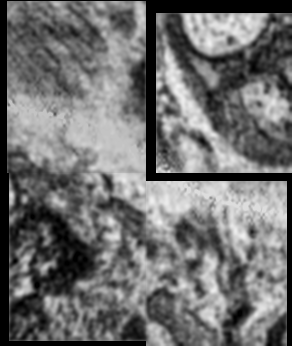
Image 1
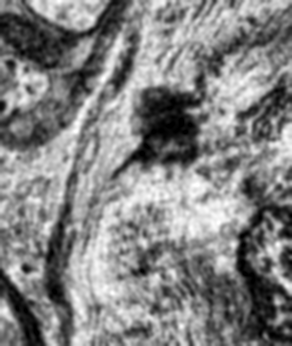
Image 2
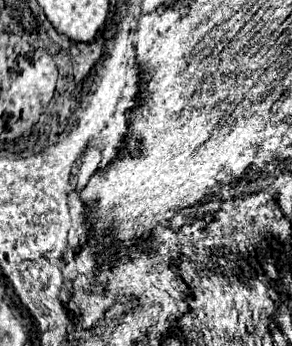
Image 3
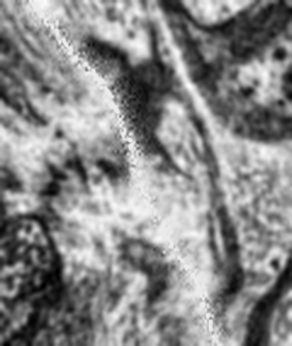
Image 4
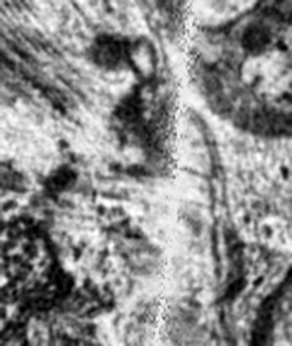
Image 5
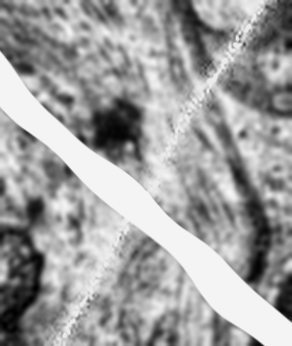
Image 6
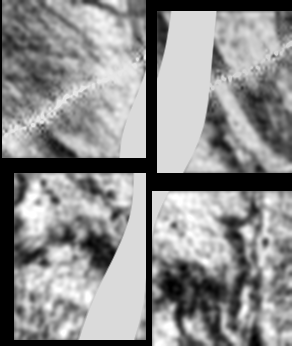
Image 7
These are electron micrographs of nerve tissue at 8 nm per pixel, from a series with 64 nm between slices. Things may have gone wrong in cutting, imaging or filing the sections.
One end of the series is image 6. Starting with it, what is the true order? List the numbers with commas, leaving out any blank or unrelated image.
6, 2, 4, 5, 1, 3, 7

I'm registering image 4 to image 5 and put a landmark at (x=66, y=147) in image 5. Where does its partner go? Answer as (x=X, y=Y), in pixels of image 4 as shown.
(x=69, y=145)

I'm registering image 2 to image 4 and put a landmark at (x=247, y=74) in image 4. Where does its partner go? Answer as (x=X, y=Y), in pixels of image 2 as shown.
(x=40, y=82)

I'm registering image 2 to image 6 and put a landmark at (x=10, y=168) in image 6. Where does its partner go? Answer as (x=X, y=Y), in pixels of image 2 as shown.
(x=282, y=157)

